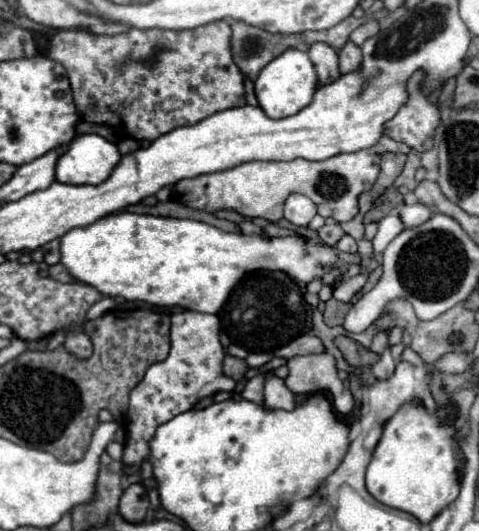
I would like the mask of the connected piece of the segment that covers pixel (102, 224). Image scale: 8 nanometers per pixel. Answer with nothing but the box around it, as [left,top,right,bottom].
[61,213,359,313]

